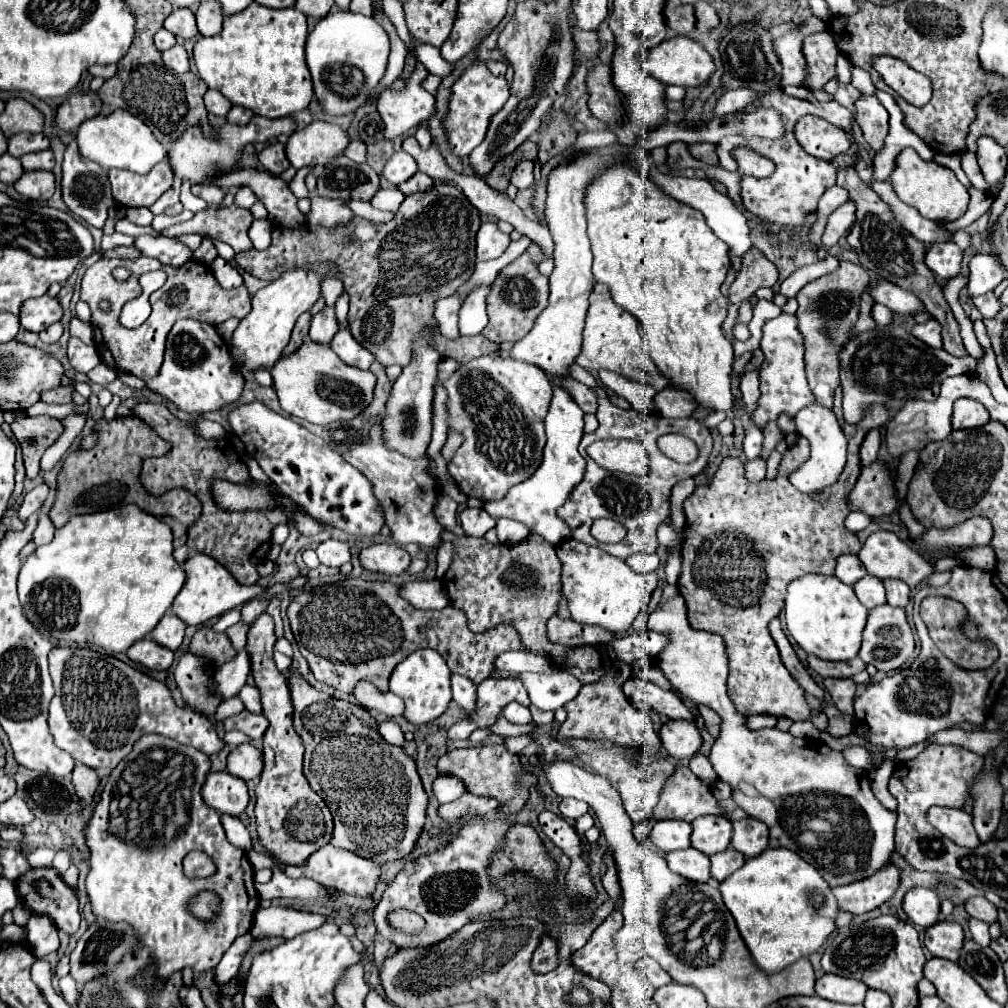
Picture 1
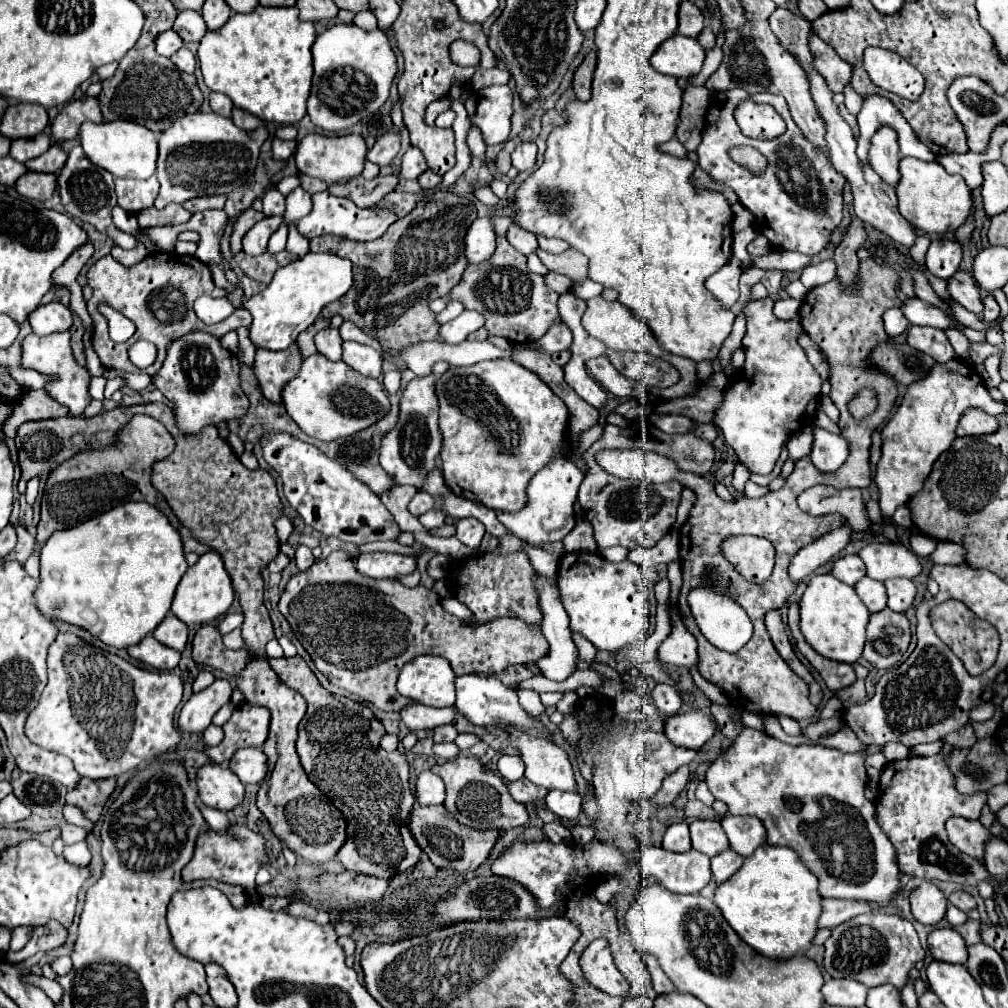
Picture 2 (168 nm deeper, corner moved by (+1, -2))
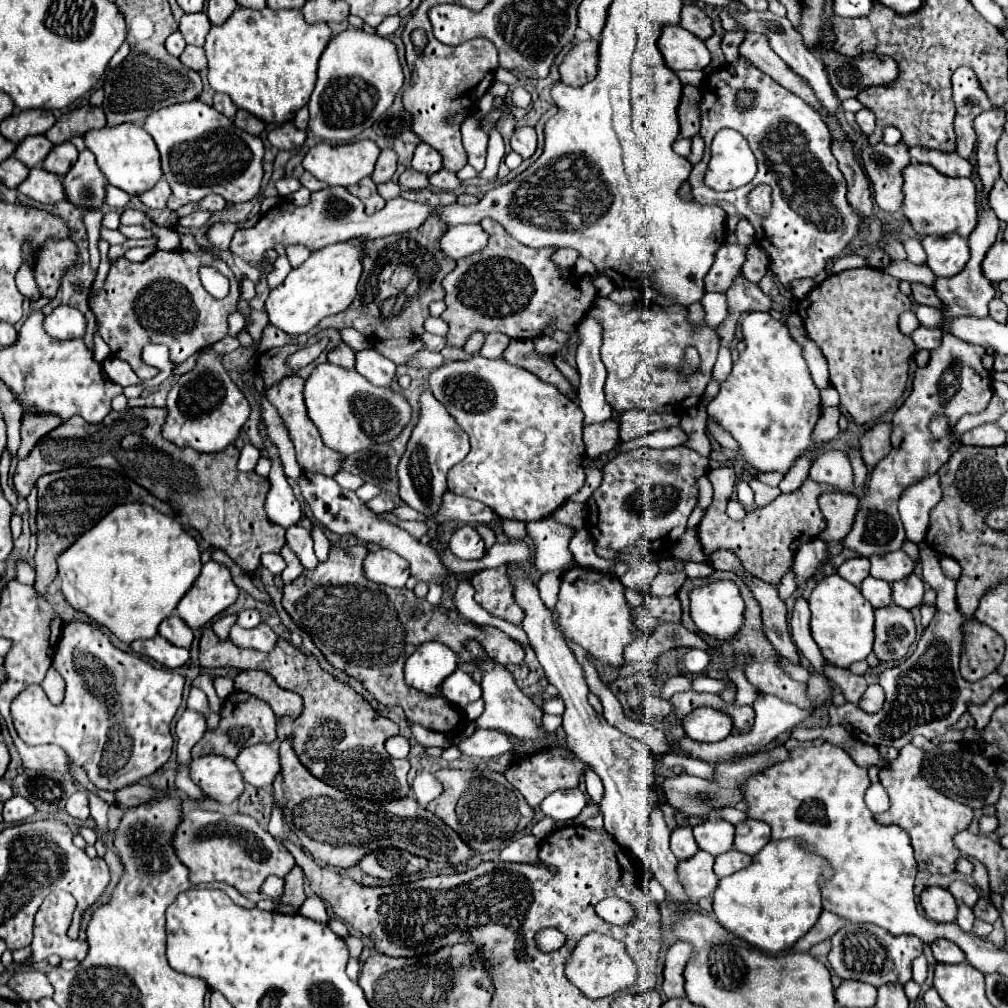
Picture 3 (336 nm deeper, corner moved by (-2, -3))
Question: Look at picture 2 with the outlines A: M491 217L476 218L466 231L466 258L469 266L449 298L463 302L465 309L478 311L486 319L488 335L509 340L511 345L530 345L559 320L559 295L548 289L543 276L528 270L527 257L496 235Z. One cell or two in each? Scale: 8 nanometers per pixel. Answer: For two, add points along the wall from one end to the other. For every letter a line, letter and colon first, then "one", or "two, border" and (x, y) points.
A: two, border (498, 236), (491, 255), (484, 261), (469, 265)

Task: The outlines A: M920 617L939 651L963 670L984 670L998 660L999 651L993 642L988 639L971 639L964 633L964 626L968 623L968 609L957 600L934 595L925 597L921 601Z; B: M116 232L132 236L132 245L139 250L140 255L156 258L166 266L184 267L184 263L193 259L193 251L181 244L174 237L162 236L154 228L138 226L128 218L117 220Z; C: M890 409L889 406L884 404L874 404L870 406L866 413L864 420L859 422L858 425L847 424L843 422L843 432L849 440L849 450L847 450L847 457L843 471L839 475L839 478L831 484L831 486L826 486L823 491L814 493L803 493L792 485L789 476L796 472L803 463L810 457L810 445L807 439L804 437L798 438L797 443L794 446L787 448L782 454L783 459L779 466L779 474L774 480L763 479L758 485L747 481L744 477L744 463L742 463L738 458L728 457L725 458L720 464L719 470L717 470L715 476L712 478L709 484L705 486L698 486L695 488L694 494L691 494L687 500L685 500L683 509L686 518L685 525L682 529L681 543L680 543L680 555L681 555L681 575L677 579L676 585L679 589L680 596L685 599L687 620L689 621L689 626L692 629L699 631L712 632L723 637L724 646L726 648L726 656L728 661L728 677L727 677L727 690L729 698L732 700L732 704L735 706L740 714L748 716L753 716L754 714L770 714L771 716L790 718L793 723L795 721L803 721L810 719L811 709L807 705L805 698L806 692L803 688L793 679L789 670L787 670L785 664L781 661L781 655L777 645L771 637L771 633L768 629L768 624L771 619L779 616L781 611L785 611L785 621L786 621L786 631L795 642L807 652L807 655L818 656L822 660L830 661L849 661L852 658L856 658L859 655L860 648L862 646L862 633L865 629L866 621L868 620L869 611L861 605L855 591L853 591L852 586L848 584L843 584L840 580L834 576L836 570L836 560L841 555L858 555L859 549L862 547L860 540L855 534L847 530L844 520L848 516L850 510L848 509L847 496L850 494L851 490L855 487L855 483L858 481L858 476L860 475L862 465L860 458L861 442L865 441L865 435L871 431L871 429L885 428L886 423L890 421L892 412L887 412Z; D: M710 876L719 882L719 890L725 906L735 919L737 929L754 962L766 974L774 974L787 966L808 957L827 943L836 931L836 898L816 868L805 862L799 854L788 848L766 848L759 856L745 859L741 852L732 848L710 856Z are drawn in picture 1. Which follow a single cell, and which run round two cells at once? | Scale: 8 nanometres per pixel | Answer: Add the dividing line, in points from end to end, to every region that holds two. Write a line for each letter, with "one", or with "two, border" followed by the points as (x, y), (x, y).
A: one
B: two, border (161, 235), (141, 234), (134, 239)
C: two, border (833, 575), (808, 573), (795, 579), (787, 587), (784, 609)
D: two, border (746, 859), (733, 873), (720, 881)

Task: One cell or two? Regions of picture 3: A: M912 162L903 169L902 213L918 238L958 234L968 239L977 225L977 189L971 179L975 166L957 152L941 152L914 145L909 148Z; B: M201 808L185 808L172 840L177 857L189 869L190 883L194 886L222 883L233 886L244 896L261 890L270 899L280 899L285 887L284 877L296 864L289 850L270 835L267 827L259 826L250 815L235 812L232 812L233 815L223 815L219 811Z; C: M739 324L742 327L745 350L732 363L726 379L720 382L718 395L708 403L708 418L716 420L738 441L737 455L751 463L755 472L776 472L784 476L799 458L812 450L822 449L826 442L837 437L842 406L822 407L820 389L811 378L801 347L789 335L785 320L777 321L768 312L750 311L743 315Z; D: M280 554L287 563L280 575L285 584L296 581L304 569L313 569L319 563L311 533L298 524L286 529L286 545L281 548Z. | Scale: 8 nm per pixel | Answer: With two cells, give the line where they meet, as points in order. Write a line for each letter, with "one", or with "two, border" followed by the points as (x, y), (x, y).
A: two, border (913, 161), (930, 164), (944, 174), (968, 176), (970, 178)
B: two, border (283, 878), (271, 874), (260, 885), (260, 889)
C: two, border (822, 407), (811, 435), (816, 440), (825, 442)
D: two, border (286, 545), (296, 556), (304, 568)

